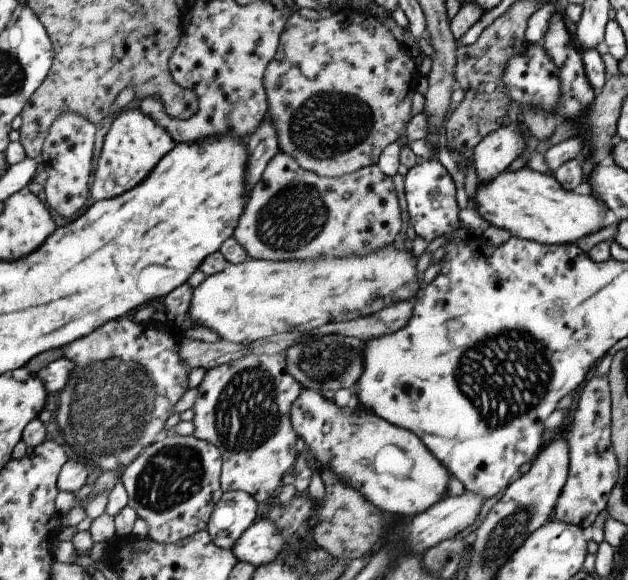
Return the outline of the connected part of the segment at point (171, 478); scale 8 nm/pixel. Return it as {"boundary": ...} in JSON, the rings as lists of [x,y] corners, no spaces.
{"boundary":[[[165,436],[160,441],[146,447],[124,471],[121,482],[128,494],[128,506],[137,513],[137,517],[146,521],[148,537],[163,544],[176,543],[200,530],[206,530],[214,506],[220,500],[222,453],[207,441],[196,436]]]}

